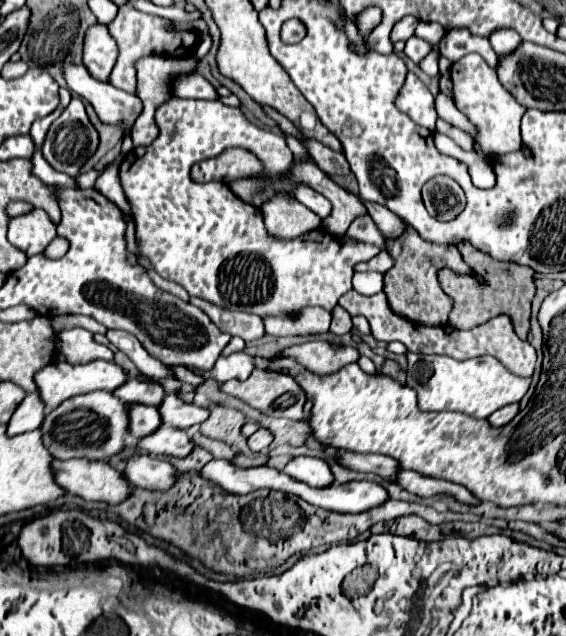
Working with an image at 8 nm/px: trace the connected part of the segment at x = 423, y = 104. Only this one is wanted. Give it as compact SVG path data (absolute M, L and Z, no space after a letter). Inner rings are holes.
M407 72L405 84L395 100L397 110L405 112L415 124L435 130L437 112L435 112L433 100L435 100L435 96L427 90L427 86L413 72Z

